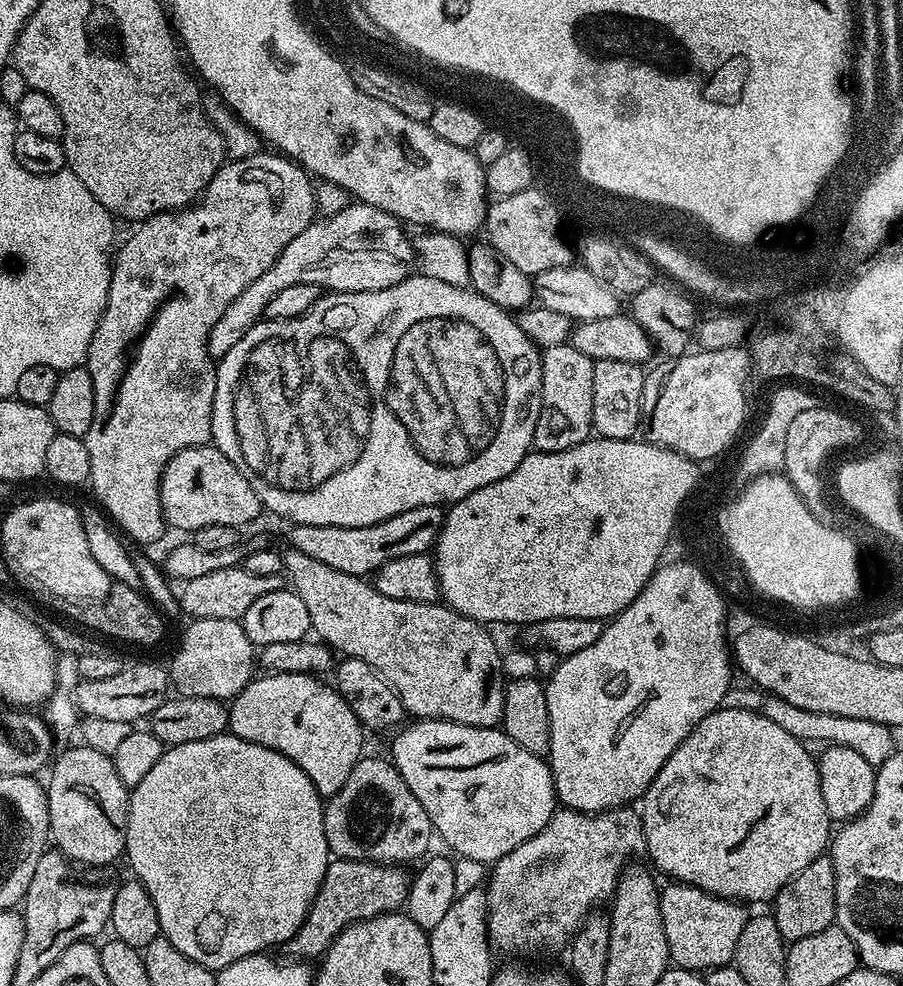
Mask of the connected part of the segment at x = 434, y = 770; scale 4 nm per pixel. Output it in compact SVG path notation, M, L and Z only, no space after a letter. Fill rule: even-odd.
M423 718L410 724L395 733L391 762L406 786L410 786L410 794L422 802L422 810L426 810L435 835L439 839L441 836L456 851L457 857L483 862L501 860L514 850L514 846L522 846L526 838L534 838L534 834L550 822L558 801L547 759L530 754L530 750L522 750L522 746L518 746L518 742L511 740L499 727L479 728L449 720Z

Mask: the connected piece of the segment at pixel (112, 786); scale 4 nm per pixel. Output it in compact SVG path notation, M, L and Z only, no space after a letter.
M79 747L68 748L61 756L59 753L47 773L50 840L73 865L112 866L116 859L124 856L130 790L122 778L118 778L111 755L97 748Z

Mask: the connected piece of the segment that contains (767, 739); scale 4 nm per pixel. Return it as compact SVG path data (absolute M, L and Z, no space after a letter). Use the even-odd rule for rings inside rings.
M721 706L716 711L706 714L706 718L702 718L702 722L698 722L692 727L692 733L680 743L678 750L674 750L674 754L670 754L670 758L666 758L662 770L658 770L654 782L650 782L650 786L644 792L642 797L644 808L639 809L639 814L640 821L644 823L644 833L646 834L646 846L648 847L646 856L647 859L652 859L651 867L657 873L665 872L668 878L673 881L701 888L702 891L709 892L712 896L721 896L724 900L737 902L771 901L780 893L782 886L786 886L786 882L790 882L790 878L794 878L802 870L806 870L806 866L810 866L810 862L814 862L814 858L825 855L830 844L830 828L828 832L830 821L826 814L826 801L822 798L816 760L804 749L807 747L801 741L786 734L786 730L782 730L782 726L770 722L770 718L766 718L763 711L751 712L748 708L728 707Z

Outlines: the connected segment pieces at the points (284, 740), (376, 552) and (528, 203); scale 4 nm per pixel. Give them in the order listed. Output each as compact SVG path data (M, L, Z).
M303 672L302 674L260 674L249 680L246 687L233 696L228 710L228 732L251 744L266 746L294 762L310 782L318 790L321 798L330 798L346 786L346 778L350 778L350 770L362 758L365 729L360 720L350 710L350 706L340 697L331 683L323 684L323 679Z
M439 504L418 506L414 510L406 510L402 514L394 514L394 518L386 518L382 522L374 522L370 526L306 526L295 525L291 529L291 547L297 548L306 558L314 558L318 562L330 566L330 570L342 570L342 574L354 574L367 577L375 574L386 562L394 558L406 558L410 554L425 554L435 545L440 536L440 528L444 525L445 509Z
M531 186L521 193L493 199L484 216L482 232L488 235L485 236L487 243L495 252L502 254L506 262L514 262L518 270L534 278L546 270L566 268L573 263L573 245L571 248L560 233L560 211L557 205L545 203L536 187Z

